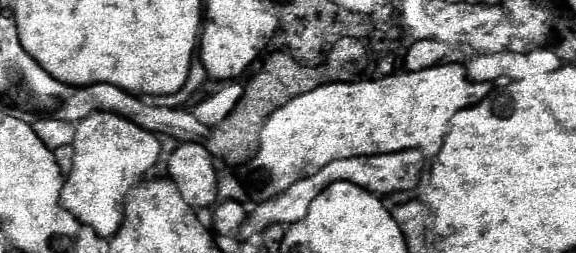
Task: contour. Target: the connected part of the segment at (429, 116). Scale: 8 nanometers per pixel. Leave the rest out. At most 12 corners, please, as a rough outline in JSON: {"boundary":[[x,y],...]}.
{"boundary":[[464,64],[320,84],[234,168],[264,202],[334,158],[442,150]]}

